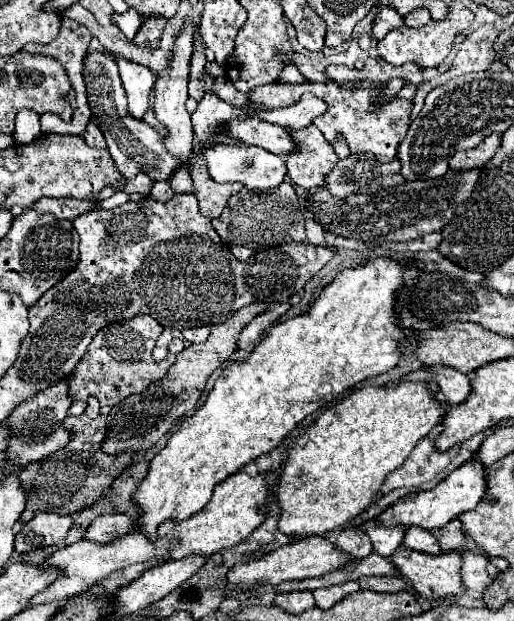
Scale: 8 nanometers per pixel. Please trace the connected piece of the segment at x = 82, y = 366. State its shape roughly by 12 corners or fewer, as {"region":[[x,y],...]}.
{"region":[[143,314],[99,330],[69,396],[115,406],[161,380],[163,326]]}

